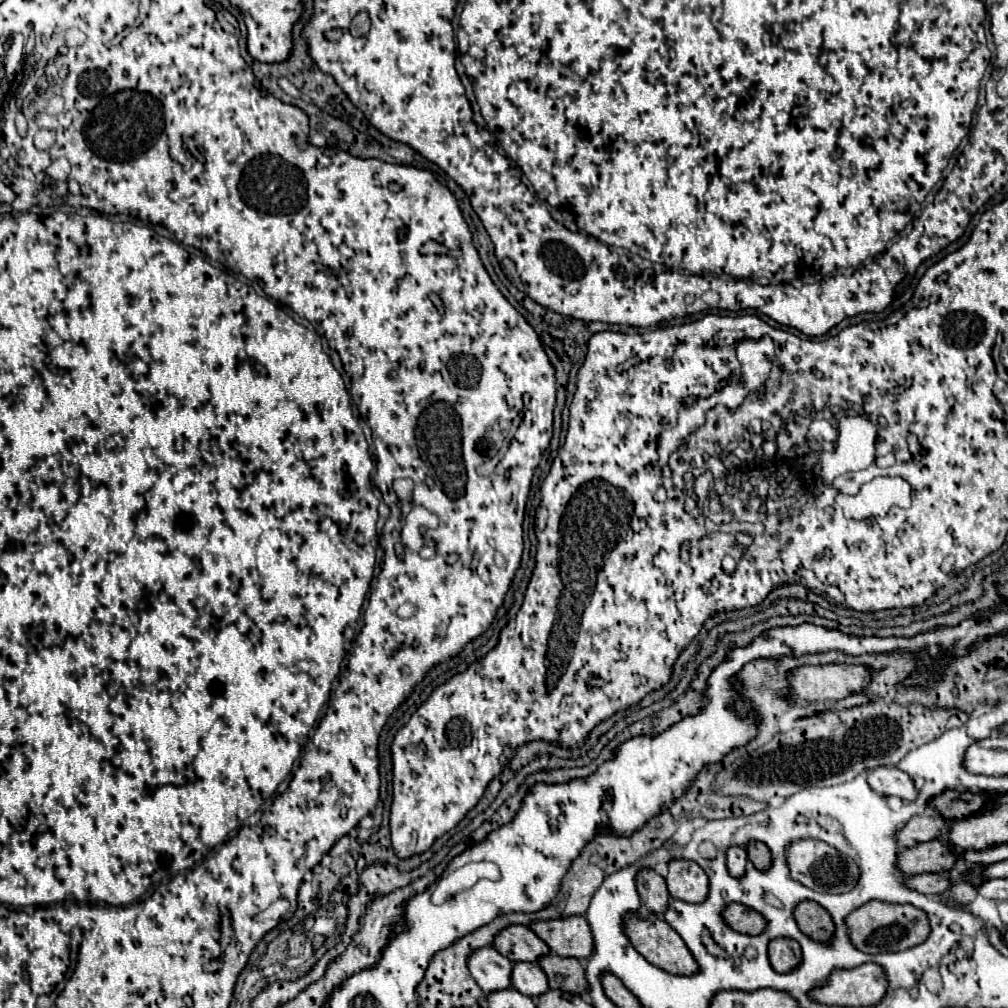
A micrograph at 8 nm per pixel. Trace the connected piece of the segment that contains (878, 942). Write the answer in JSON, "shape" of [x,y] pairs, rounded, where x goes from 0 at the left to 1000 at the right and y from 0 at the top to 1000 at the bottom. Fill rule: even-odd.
{"shape":[[[864,893],[844,905],[844,909],[840,909],[840,921],[844,927],[844,935],[860,946],[894,944],[918,935],[924,927],[922,911],[914,901],[908,901],[906,897],[884,897],[872,893]]]}

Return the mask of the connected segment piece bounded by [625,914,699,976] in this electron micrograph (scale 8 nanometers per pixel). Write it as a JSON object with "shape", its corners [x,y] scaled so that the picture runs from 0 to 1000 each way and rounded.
{"shape":[[[630,907],[624,909],[622,915],[620,915],[620,927],[626,933],[626,937],[630,938],[630,942],[642,950],[642,954],[658,960],[664,966],[686,968],[686,966],[689,966],[693,962],[688,946],[684,944],[680,935],[676,933],[676,929],[660,913],[652,911],[650,907],[646,909],[646,913],[634,913]]]}

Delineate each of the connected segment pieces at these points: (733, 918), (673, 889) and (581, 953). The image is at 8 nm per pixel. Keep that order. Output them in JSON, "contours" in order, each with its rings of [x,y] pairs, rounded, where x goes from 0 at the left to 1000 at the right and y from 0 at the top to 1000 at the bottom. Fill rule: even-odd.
{"contours":[[[[723,897],[721,903],[717,905],[717,911],[727,923],[743,927],[743,929],[755,927],[761,917],[753,905],[749,905],[743,899],[737,899],[737,897]]],[[[666,853],[664,867],[662,867],[662,881],[668,891],[695,897],[703,887],[703,873],[701,867],[684,853]]],[[[578,909],[543,913],[527,917],[527,923],[543,935],[549,946],[559,950],[584,950],[588,944],[588,927]]]]}

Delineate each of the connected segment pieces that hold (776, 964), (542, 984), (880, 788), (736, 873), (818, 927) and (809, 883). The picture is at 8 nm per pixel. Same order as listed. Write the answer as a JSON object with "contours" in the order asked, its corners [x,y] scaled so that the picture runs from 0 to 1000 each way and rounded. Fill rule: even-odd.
{"contours":[[[[767,933],[763,937],[763,952],[771,964],[785,964],[795,956],[795,938],[789,933]]],[[[513,954],[509,958],[507,972],[511,982],[527,990],[533,990],[545,982],[541,964],[535,960],[535,956],[529,956],[529,954]]],[[[870,762],[860,770],[860,776],[868,786],[878,790],[892,790],[894,794],[906,796],[910,794],[910,782],[906,780],[906,774],[902,768],[894,766],[892,762]]],[[[723,841],[721,843],[721,861],[727,871],[739,869],[739,857],[741,857],[741,845],[737,841]]],[[[809,895],[793,897],[789,901],[789,913],[793,917],[793,923],[809,935],[822,935],[828,929],[824,907]]],[[[791,833],[781,843],[781,855],[783,855],[785,871],[809,885],[820,885],[820,887],[844,885],[854,869],[852,859],[842,849],[830,845],[826,839],[814,833]]]]}

